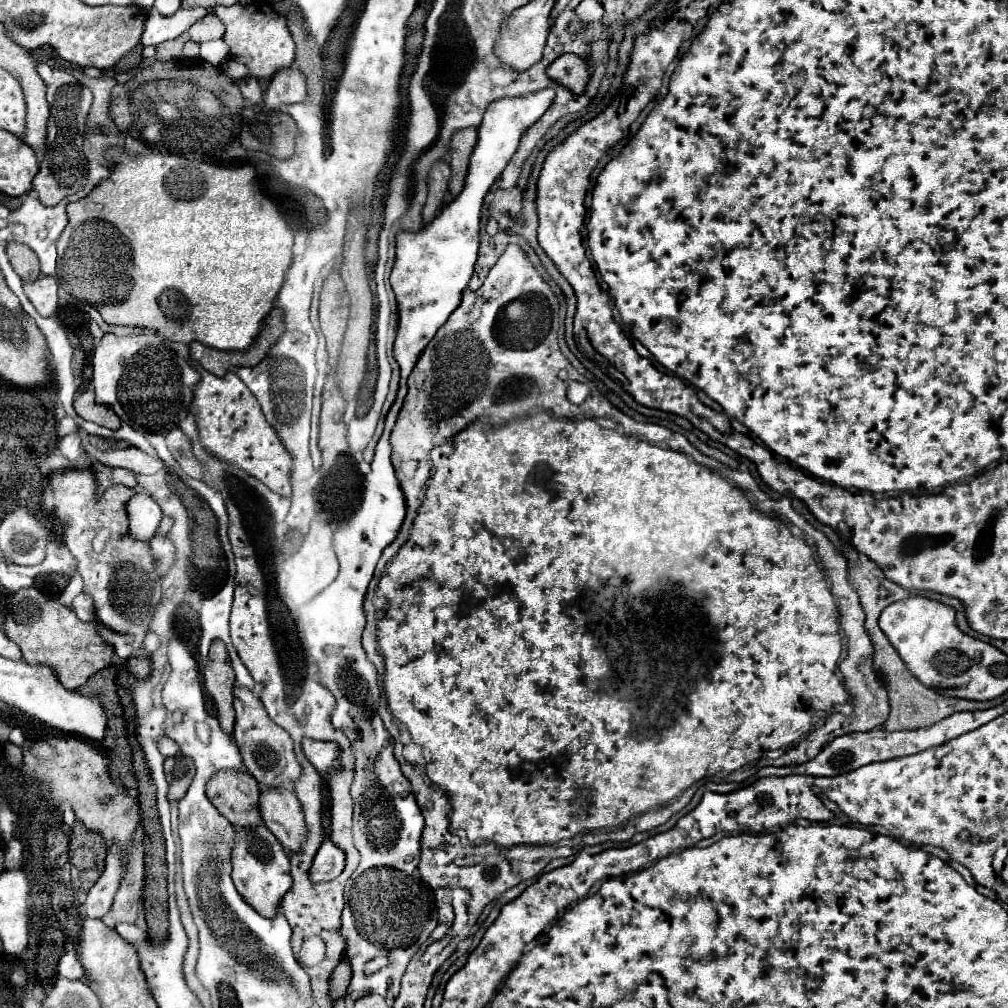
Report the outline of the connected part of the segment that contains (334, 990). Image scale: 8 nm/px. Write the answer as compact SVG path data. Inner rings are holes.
M342 960L334 972L332 972L332 978L330 978L330 996L332 1000L338 1000L342 996L346 996L346 990L348 990L348 984L350 984L350 962L348 960Z

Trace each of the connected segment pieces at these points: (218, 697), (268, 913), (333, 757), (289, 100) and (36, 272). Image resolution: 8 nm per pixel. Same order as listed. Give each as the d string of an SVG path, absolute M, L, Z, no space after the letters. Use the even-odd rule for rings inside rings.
M214 642L210 648L208 664L202 672L204 676L204 688L206 692L214 698L216 708L218 708L218 720L220 728L226 734L232 734L234 730L234 706L232 706L232 690L234 690L234 670L226 652L224 642Z
M264 824L254 828L236 828L232 866L234 866L232 880L236 890L242 894L242 898L252 908L256 908L258 914L264 914L264 918L274 918L278 914L284 894L292 888L290 858L282 848L282 844L276 840L276 836Z
M306 738L302 742L302 748L306 758L322 774L322 778L328 778L330 772L334 772L340 766L340 748L336 746L336 742L318 742Z
M284 68L276 72L270 80L270 86L264 94L264 108L278 110L286 104L296 104L306 98L306 80L304 74L296 68Z
M10 242L6 246L8 250L8 258L12 268L16 270L16 274L24 280L24 282L34 282L40 276L40 264L36 254L32 254L32 250L24 244L14 244Z

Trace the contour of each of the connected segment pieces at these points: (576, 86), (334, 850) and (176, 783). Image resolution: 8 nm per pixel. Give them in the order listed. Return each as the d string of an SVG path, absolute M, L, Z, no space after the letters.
M564 54L550 64L548 76L554 82L570 88L574 94L582 94L590 78L590 66L588 60L576 54Z
M326 838L324 844L320 846L314 862L312 862L310 880L312 882L334 880L344 870L344 864L346 864L344 852L330 838Z
M174 756L174 758L168 758L166 764L164 764L164 772L166 772L166 780L170 784L170 792L168 792L168 798L174 802L174 800L180 800L184 798L194 774L196 774L196 768L194 768L194 762L192 758L186 758L186 756Z

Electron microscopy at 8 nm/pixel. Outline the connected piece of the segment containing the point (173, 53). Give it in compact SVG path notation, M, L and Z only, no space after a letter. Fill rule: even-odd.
M184 33L184 36L176 38L174 42L164 42L156 48L156 58L158 60L178 60L182 58L182 50L187 41L189 41L188 33Z

